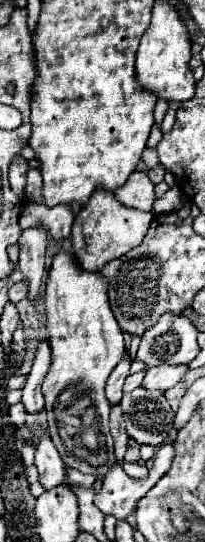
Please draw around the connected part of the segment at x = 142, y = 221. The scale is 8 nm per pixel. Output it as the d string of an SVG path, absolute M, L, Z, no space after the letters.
M97 187L97 191L93 191L85 207L81 207L79 215L75 217L71 231L71 243L79 265L87 271L99 271L111 259L121 257L129 249L137 247L143 241L151 221L153 221L153 213L125 207L115 199L113 191L103 191L101 187Z

